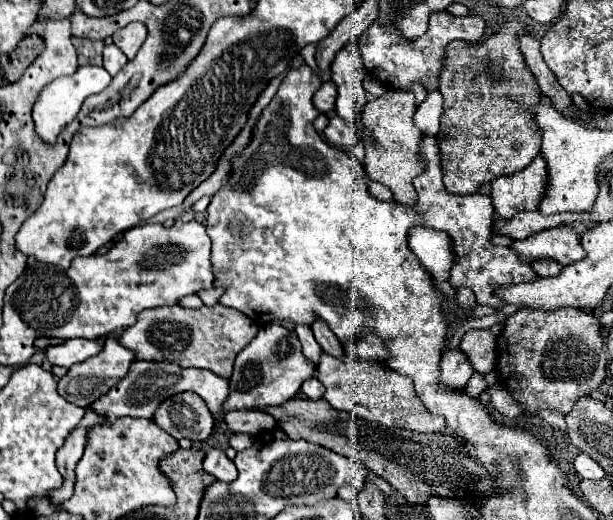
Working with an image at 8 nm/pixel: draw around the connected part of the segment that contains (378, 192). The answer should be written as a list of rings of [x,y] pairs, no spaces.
[[[370,182],[370,184],[368,184],[368,190],[370,190],[370,194],[372,194],[374,198],[378,198],[378,200],[384,200],[384,202],[392,202],[392,200],[394,200],[392,190],[390,190],[388,186],[380,184],[380,182]]]

